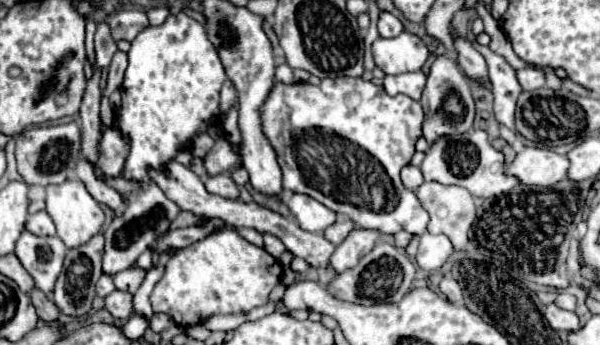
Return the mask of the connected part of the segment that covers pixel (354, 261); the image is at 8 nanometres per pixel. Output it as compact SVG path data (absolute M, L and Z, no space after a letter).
M363 228L351 230L351 234L335 248L329 264L335 268L335 272L343 272L347 268L357 266L359 260L375 246L377 238L379 238L377 230L363 230Z

